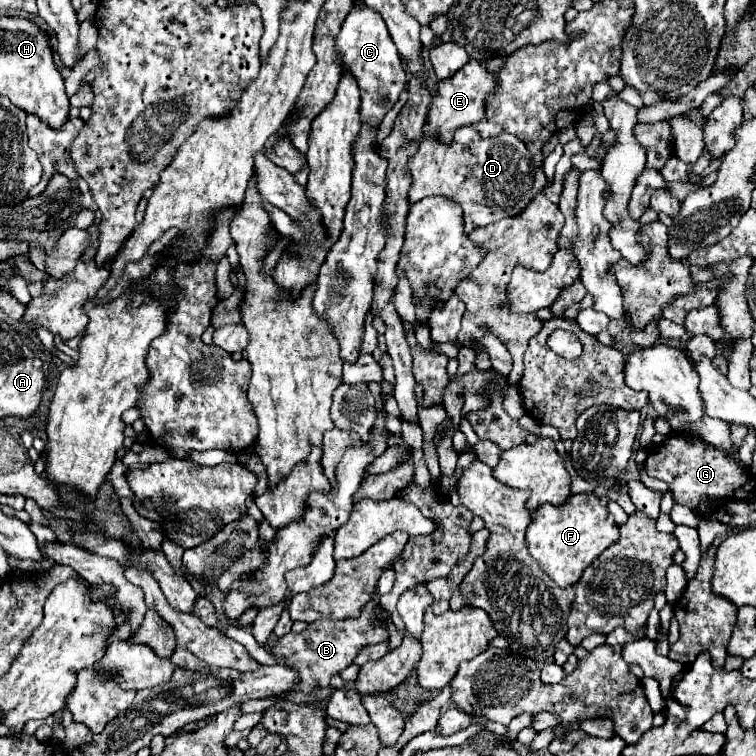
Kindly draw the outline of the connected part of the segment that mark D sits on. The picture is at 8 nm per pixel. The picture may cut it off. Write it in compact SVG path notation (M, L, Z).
M463 126L461 130L457 130L457 134L453 134L451 144L431 136L431 138L423 138L419 144L417 154L413 154L409 158L409 172L411 172L411 190L409 190L409 202L419 202L427 196L449 196L455 202L459 202L463 206L463 214L465 214L465 232L471 234L475 228L479 226L489 226L505 216L513 216L519 214L533 198L539 190L543 190L547 186L547 178L543 174L543 168L535 166L533 154L527 150L527 144L521 142L519 138L513 138L513 142L509 142L505 138L505 146L493 146L489 140L485 140L475 128L471 126Z

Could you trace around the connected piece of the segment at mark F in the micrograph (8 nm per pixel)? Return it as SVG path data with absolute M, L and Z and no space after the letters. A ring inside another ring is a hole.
M595 494L569 496L563 506L543 504L533 512L533 520L527 528L529 554L539 562L541 570L561 588L571 586L583 574L583 570L615 540L619 538L619 526L605 506L599 504Z

